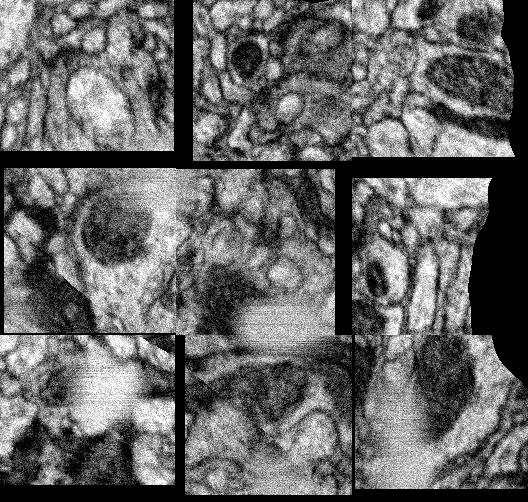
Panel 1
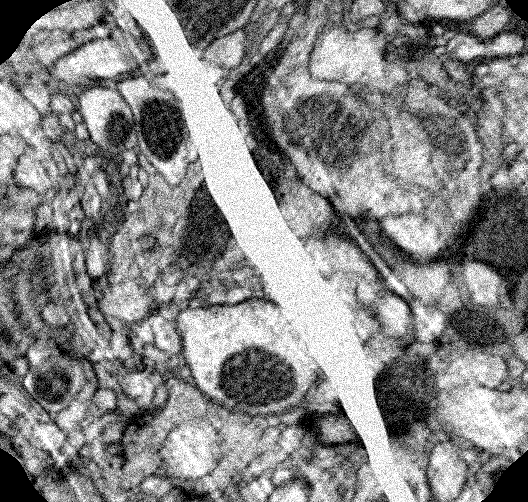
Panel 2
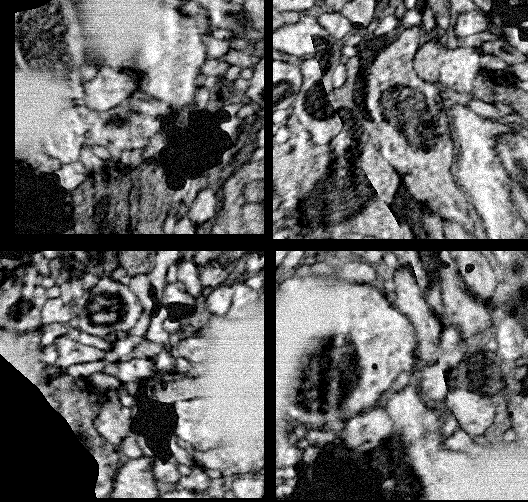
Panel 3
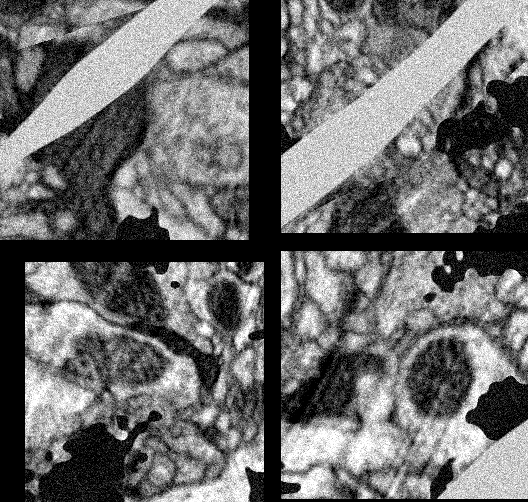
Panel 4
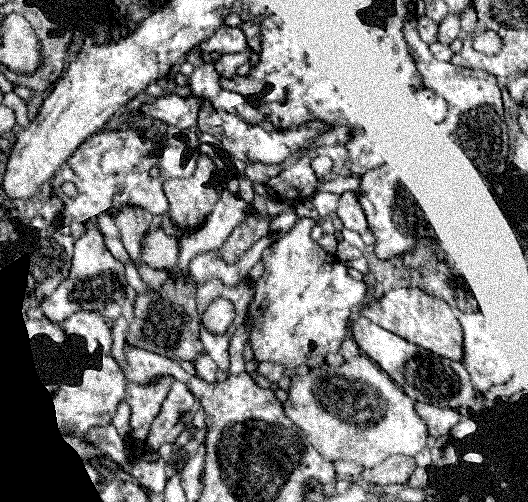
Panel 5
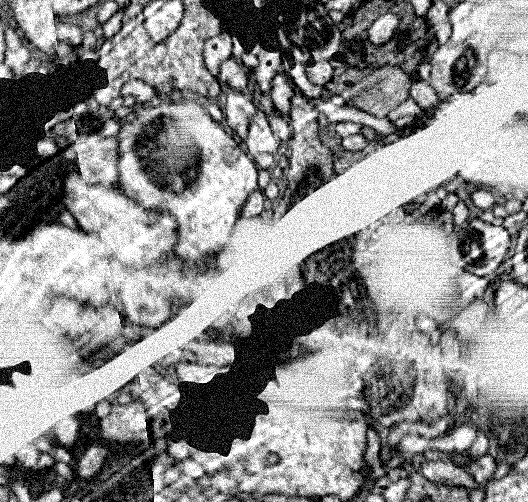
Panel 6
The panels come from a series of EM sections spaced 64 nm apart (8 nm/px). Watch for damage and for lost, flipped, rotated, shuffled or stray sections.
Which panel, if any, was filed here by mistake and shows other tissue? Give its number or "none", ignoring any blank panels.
5

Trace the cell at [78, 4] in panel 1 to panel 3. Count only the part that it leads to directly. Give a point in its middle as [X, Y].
[130, 450]

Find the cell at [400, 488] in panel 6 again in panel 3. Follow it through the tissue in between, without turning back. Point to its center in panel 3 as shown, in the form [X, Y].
[490, 63]

